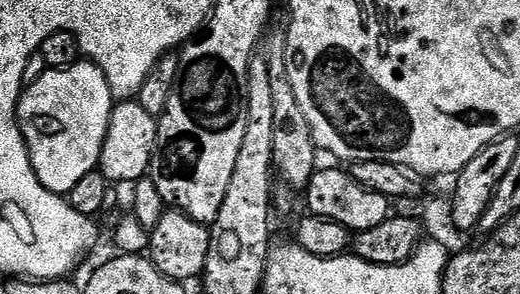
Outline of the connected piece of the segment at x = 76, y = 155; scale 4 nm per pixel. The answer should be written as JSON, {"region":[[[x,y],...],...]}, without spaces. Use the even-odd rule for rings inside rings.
{"region":[[[79,61],[66,68],[47,69],[40,81],[29,84],[23,90],[18,101],[18,124],[28,145],[32,169],[44,189],[55,191],[63,197],[69,196],[70,190],[83,177],[88,177],[88,173],[95,171],[104,137],[108,133],[110,114],[115,106],[116,100],[108,89],[106,75],[92,61]]]}

